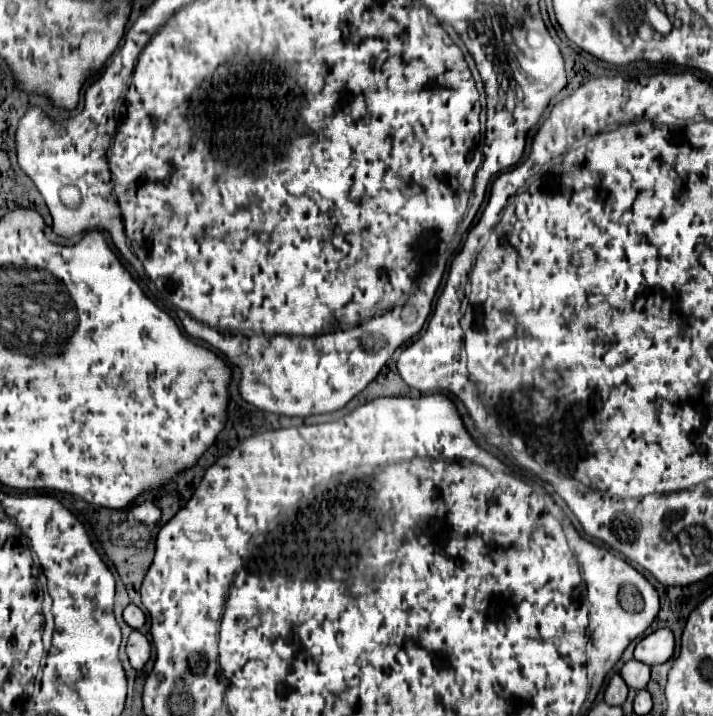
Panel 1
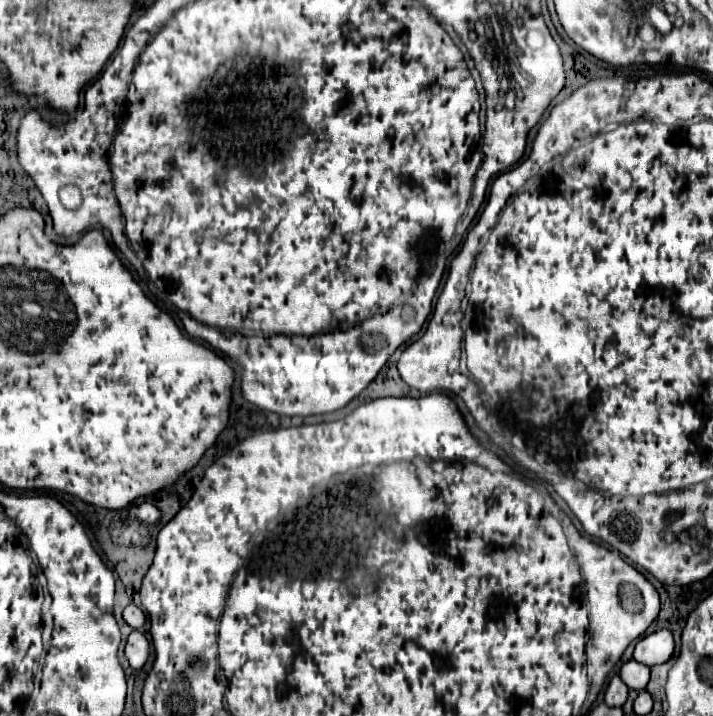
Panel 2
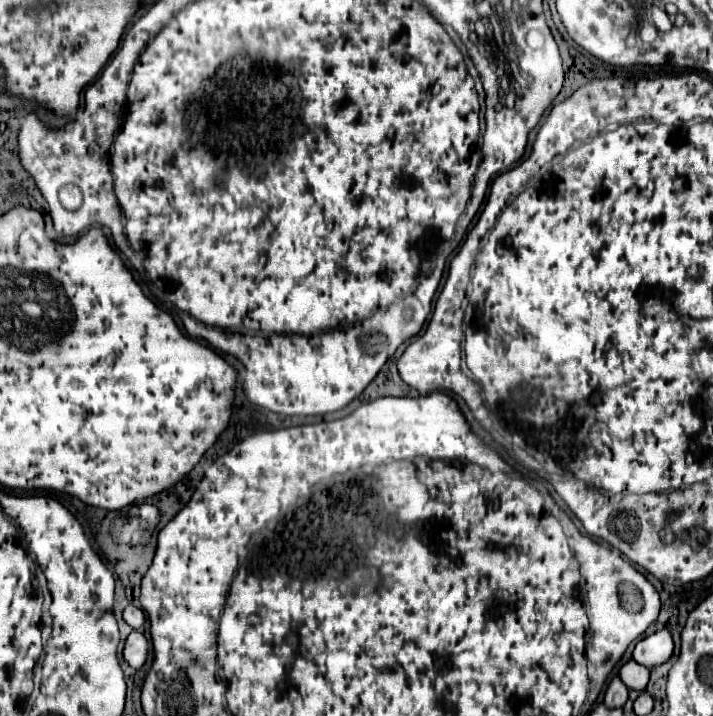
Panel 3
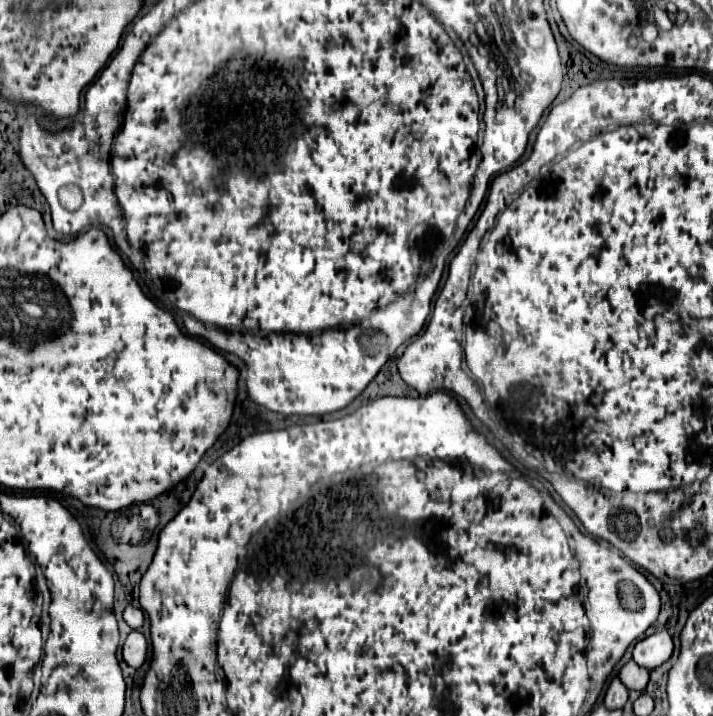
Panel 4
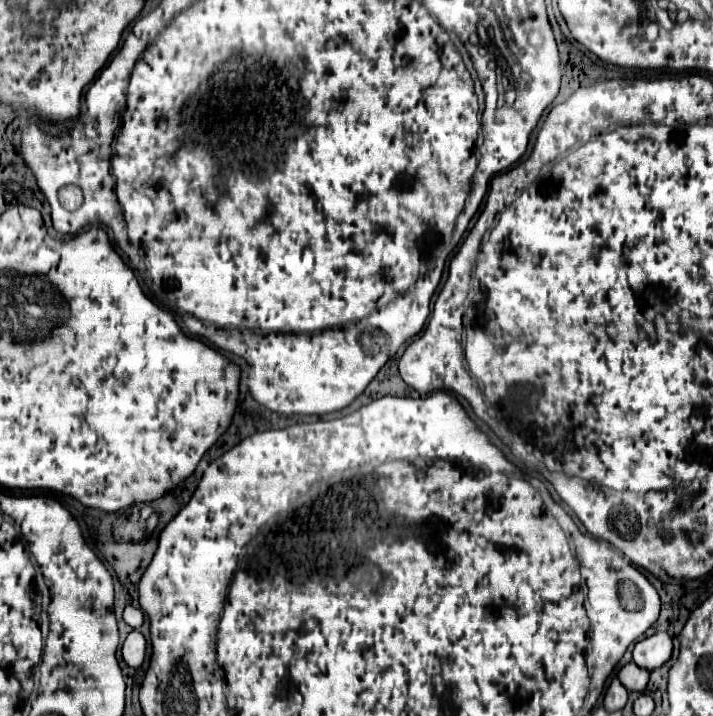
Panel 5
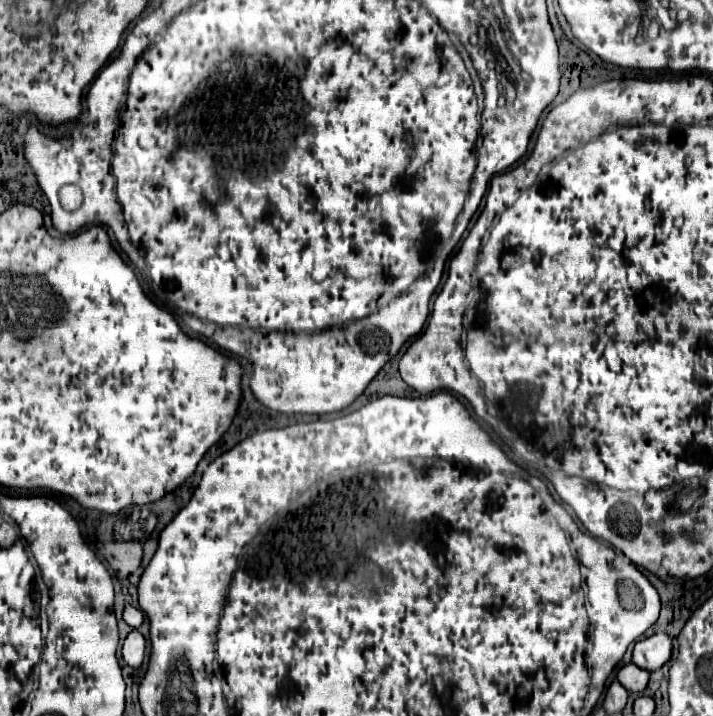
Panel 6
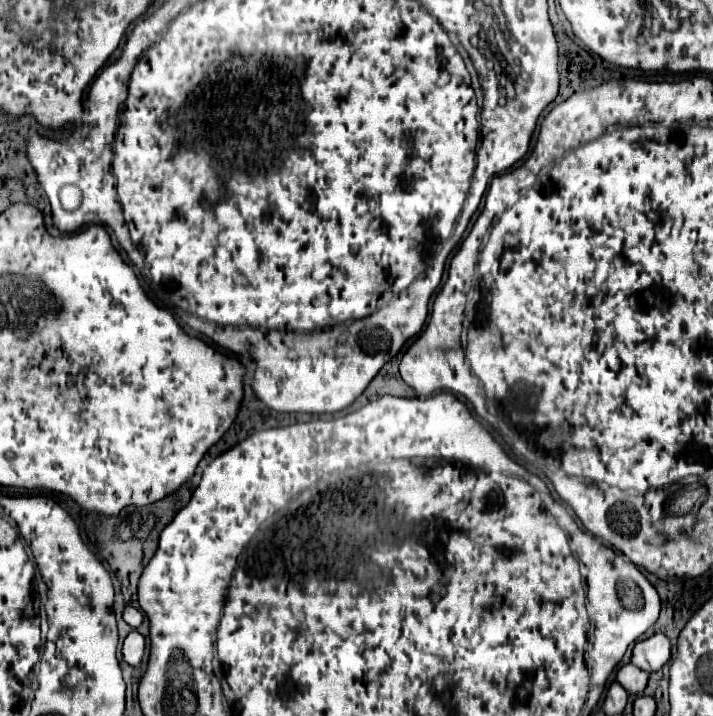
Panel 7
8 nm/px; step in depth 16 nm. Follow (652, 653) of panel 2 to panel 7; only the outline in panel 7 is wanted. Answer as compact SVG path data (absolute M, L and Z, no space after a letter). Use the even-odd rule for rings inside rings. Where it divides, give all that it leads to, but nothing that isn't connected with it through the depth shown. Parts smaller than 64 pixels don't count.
M658 632L642 642L636 642L632 650L632 664L652 674L658 672L670 660L670 640L666 634Z

